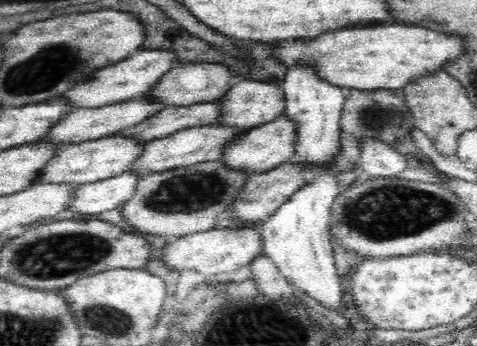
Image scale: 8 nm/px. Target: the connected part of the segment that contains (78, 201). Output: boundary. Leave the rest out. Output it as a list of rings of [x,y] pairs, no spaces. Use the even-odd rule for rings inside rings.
[[[123,172],[114,178],[78,185],[71,193],[70,210],[80,214],[100,214],[121,207],[135,191],[142,175]]]

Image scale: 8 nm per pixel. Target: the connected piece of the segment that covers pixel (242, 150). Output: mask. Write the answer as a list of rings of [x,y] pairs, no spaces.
[[[282,116],[271,122],[252,127],[249,131],[236,136],[232,141],[223,146],[220,153],[220,166],[227,170],[243,171],[243,174],[263,173],[278,165],[293,160],[295,154],[295,125],[289,119]]]

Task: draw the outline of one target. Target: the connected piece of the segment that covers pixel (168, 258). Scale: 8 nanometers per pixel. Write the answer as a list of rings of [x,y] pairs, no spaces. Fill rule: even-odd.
[[[256,225],[254,228],[212,228],[170,239],[162,248],[162,262],[172,271],[194,270],[203,279],[208,279],[218,275],[233,276],[239,268],[248,265],[262,252],[263,240]]]

